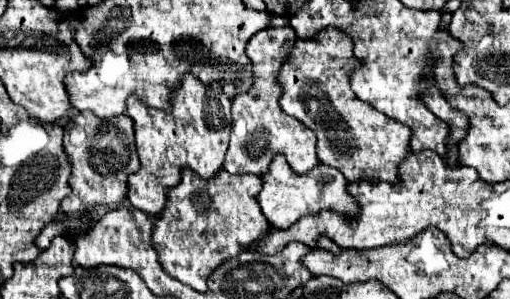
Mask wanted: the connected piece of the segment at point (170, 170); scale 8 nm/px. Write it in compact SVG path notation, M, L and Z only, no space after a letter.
M185 74L183 82L181 82L181 88L173 94L173 110L171 112L147 108L135 96L131 96L127 100L127 114L135 122L137 154L139 154L139 160L141 160L141 168L129 178L127 198L135 208L143 210L145 214L149 214L149 216L163 214L165 204L167 204L167 190L175 188L179 184L183 168L191 168L203 180L213 178L221 170L223 160L225 160L225 152L227 152L227 144L229 144L231 100L227 96L223 96L219 84L203 84L197 78L193 78L191 74Z

